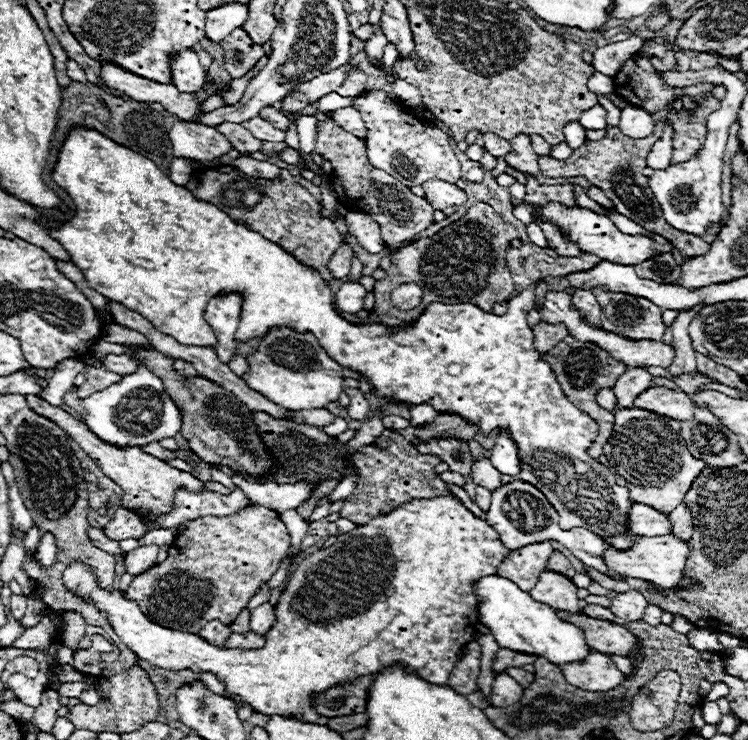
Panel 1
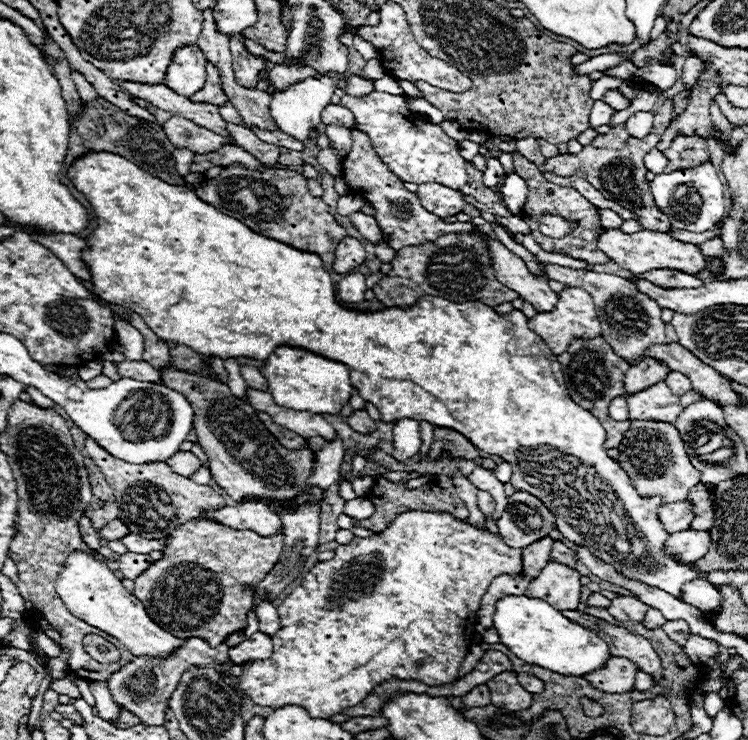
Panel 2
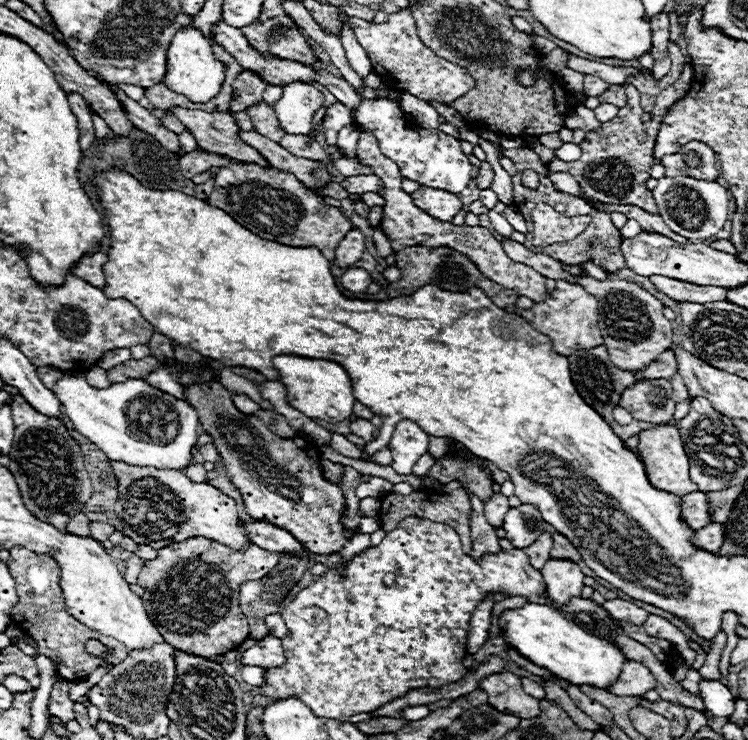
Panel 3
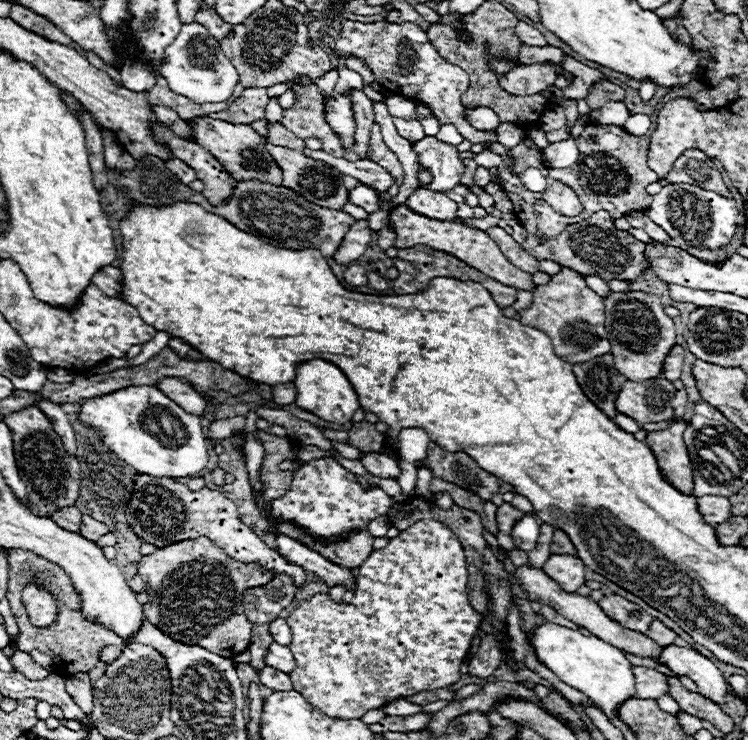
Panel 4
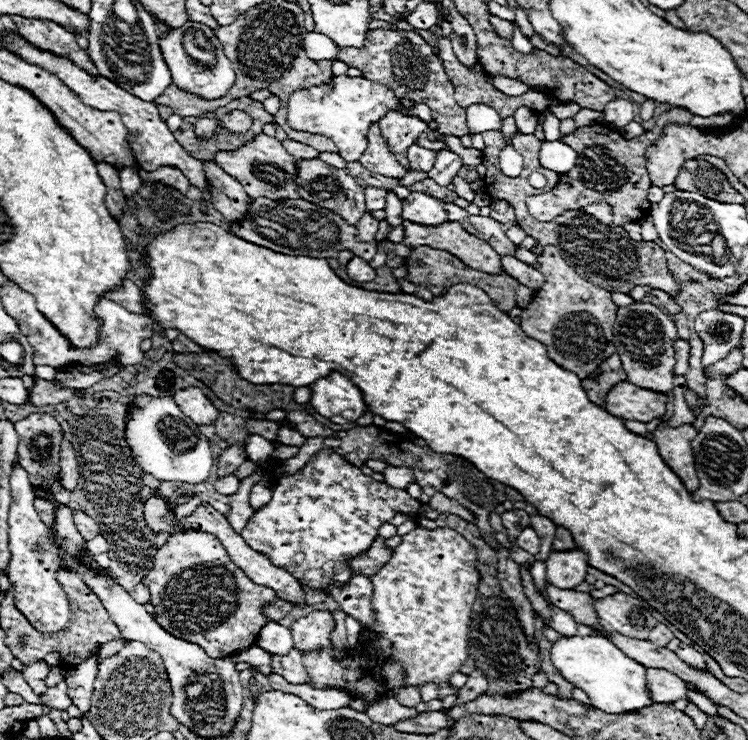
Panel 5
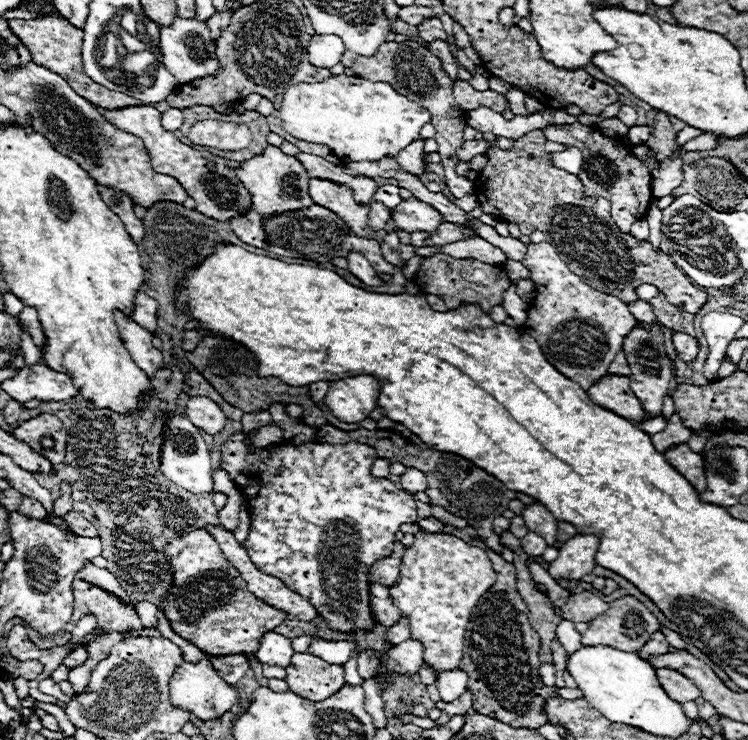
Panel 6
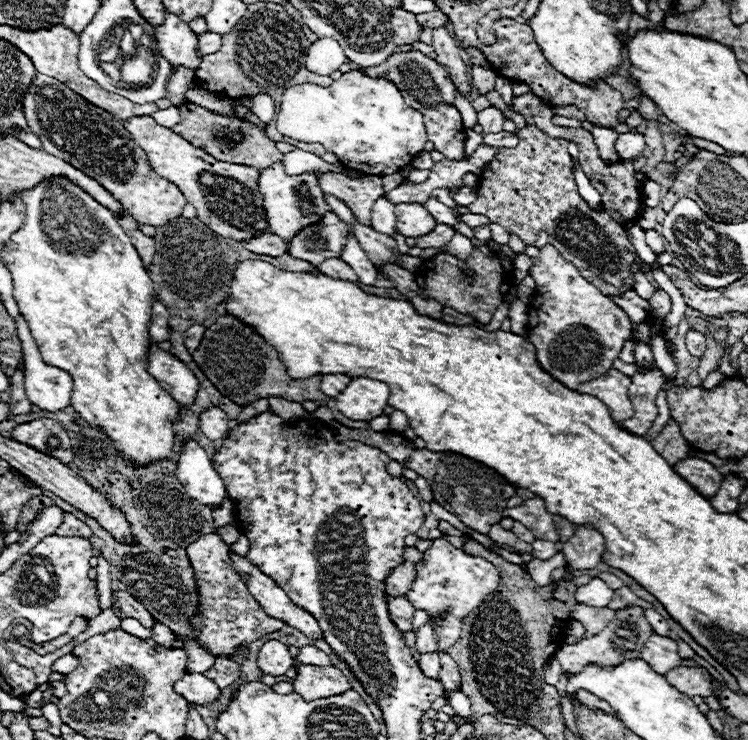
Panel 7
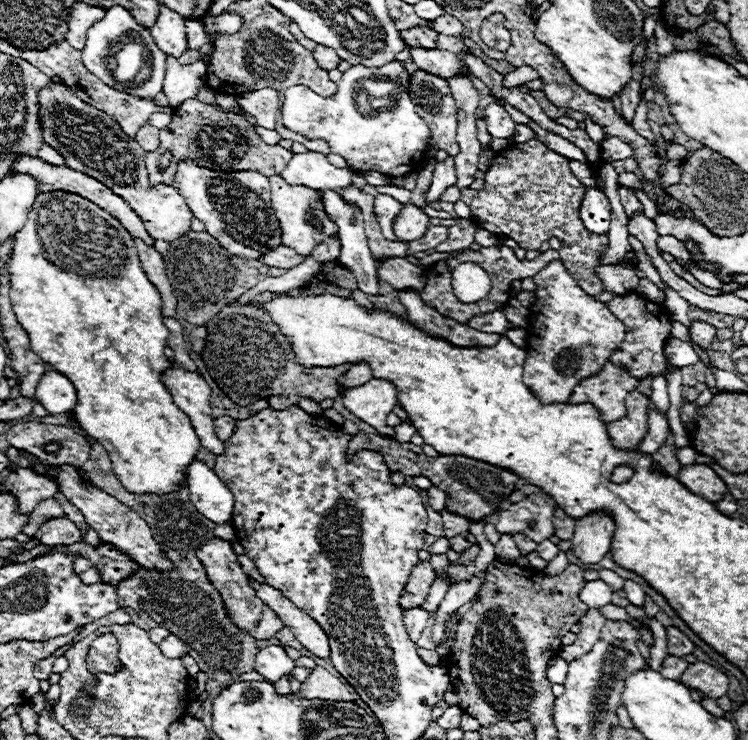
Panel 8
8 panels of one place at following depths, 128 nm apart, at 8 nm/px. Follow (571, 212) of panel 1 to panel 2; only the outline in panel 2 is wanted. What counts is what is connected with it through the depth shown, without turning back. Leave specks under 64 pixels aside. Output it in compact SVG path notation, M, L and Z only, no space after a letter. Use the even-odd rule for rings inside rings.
M604 228L598 236L598 250L602 250L612 262L620 264L622 268L630 270L632 274L642 274L646 270L654 268L674 268L688 274L702 272L704 268L704 256L694 244L684 244L680 240L674 240L672 236L664 232L652 232L652 230L640 230L636 234L624 234L618 228Z

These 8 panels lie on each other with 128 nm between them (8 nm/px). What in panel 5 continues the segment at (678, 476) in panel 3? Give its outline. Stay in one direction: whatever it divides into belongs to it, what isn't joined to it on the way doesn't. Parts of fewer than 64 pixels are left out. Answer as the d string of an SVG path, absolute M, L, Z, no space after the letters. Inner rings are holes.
M666 418L654 428L652 440L658 446L658 452L662 454L662 460L670 464L670 470L682 478L682 484L686 490L694 492L698 488L698 478L696 478L696 466L694 466L694 456L690 448L690 440L698 434L694 426L678 426L678 428L668 428Z

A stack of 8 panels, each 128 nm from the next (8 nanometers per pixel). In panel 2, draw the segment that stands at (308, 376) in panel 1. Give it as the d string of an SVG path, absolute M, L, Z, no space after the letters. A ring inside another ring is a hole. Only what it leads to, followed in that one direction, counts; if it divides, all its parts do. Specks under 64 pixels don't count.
M294 346L274 348L260 368L260 374L266 378L268 392L272 394L274 402L298 412L306 410L312 414L338 414L352 396L350 374L344 364Z

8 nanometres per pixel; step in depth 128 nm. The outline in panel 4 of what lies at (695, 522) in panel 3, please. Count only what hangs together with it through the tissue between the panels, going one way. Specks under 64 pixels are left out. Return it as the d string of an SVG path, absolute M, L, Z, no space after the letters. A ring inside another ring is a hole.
M700 496L700 498L696 498L696 502L698 502L698 510L702 510L706 524L710 524L710 526L718 526L726 518L732 516L730 502L724 496Z

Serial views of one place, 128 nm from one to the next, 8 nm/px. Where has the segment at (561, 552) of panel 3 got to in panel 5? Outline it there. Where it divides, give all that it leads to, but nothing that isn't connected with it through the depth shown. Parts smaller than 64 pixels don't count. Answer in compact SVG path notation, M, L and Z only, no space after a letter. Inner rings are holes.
M558 526L558 528L556 528L556 534L554 534L554 544L552 544L552 548L554 548L554 550L572 550L572 548L576 548L570 530Z

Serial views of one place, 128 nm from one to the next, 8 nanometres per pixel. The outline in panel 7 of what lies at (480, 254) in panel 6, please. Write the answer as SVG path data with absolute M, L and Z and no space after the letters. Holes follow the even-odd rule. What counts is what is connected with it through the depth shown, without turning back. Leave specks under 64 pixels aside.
M456 234L456 236L446 244L446 254L456 256L456 258L460 260L460 264L466 262L466 258L472 254L472 250L474 250L472 242L470 242L466 236L462 236L462 234Z

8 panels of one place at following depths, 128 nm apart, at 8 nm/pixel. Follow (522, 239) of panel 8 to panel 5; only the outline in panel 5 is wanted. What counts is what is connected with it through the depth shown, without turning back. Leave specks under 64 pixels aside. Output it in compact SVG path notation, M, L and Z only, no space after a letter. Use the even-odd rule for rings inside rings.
M488 130L482 134L486 148L484 152L484 166L486 166L486 194L492 198L502 198L508 200L514 210L516 210L516 222L518 226L536 240L536 244L540 244L540 250L544 250L544 246L556 246L562 254L562 258L566 258L566 262L570 262L570 266L574 266L574 270L578 274L582 274L582 278L586 278L588 282L594 282L596 286L602 286L608 292L630 292L634 286L650 286L650 288L658 288L664 290L668 294L676 294L676 284L674 278L670 274L670 270L666 268L666 252L656 246L654 242L638 242L632 240L624 228L616 226L612 222L612 210L606 204L590 204L586 208L580 210L572 210L566 212L562 216L558 216L552 222L538 222L534 216L530 216L528 206L526 206L526 198L540 194L540 192L548 192L552 190L558 182L560 176L556 172L550 172L546 168L540 166L538 162L538 150L542 146L540 140L536 140L534 134L516 134L512 138L514 148L524 156L524 168L522 174L518 178L508 178L502 174L500 166L498 166L498 154L504 148L504 136L498 130ZM532 172L542 172L548 178L548 184L542 190L536 190L528 184L528 176Z

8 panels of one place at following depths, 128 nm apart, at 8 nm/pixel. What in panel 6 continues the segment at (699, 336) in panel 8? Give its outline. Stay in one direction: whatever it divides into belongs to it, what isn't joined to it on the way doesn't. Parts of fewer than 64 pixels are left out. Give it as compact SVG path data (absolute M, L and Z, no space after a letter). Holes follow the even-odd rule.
M672 332L672 346L674 346L678 358L684 362L692 362L698 354L698 340L684 332Z

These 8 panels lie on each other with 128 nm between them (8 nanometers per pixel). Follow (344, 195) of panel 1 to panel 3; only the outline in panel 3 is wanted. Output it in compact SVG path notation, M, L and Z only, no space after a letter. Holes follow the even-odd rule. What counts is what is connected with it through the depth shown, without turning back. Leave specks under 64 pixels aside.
M360 132L360 140L358 140L358 148L356 148L356 158L360 164L372 166L374 174L382 180L384 188L378 192L386 204L384 204L384 214L382 214L382 222L380 228L382 232L388 236L390 246L394 252L406 248L406 246L426 246L426 248L434 248L434 246L450 246L470 258L474 258L474 262L480 266L482 274L486 274L486 278L490 278L492 282L498 282L500 286L506 286L510 290L518 290L520 296L528 296L534 302L542 302L548 294L546 284L544 284L544 276L540 272L536 272L530 266L524 266L520 262L514 262L508 258L508 254L502 248L502 242L498 242L490 230L482 228L482 226L454 226L452 222L442 222L438 218L432 218L430 214L426 214L424 210L420 210L410 194L406 194L400 188L400 170L398 166L386 158L380 148L378 148L378 140L370 134L370 132Z

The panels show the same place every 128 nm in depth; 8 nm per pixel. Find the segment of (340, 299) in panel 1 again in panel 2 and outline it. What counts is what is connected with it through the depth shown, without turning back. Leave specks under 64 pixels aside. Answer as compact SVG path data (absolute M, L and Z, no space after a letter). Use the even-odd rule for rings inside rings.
M350 274L338 284L338 296L348 304L358 304L364 300L366 292L366 276L364 274Z

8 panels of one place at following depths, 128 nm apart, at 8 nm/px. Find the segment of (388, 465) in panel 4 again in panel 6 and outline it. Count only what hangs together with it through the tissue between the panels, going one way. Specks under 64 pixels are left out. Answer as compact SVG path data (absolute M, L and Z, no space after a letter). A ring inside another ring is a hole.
M406 468L406 472L400 476L400 486L408 492L424 492L426 490L426 474L416 468Z

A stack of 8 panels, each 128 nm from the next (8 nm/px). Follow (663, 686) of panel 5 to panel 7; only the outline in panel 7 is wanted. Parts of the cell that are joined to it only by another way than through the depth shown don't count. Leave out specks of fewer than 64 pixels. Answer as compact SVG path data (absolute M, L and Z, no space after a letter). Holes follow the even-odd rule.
M676 666L670 672L666 672L666 680L670 686L674 686L678 692L686 694L688 698L694 696L710 696L712 694L712 684L710 684L710 674L704 668L686 668L686 666Z

